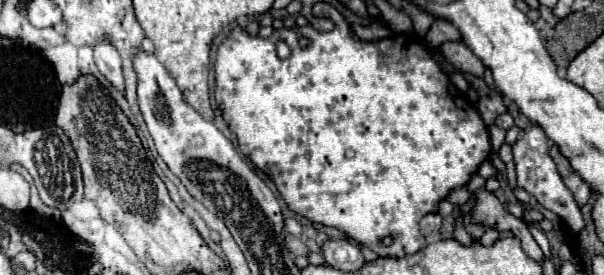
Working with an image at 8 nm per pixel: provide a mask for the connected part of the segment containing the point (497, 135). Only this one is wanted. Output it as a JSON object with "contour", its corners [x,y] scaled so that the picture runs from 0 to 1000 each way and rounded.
{"contour":[[[811,455],[811,462],[808,462],[808,476],[811,476],[815,542],[818,542],[818,549],[825,549],[825,542],[828,542],[828,527],[834,520],[834,491],[838,491],[838,476],[834,476],[834,469],[828,469],[828,462],[821,462],[821,455]]]}

